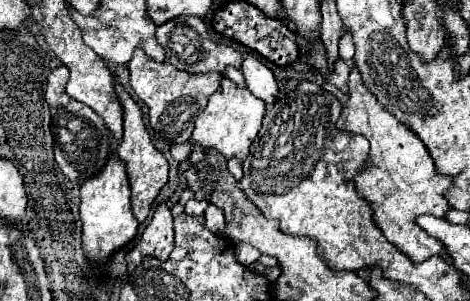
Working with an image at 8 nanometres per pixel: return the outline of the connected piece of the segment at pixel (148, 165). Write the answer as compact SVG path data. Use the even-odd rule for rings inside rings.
M112 70L114 74L114 84L116 84L116 94L118 94L118 100L124 108L124 136L118 144L118 156L126 162L126 170L128 170L128 180L130 180L130 188L132 188L132 212L134 216L144 222L148 212L150 212L150 204L154 202L154 198L158 196L158 192L162 190L162 186L166 184L168 180L168 162L166 158L154 148L148 132L146 132L146 126L144 126L144 118L142 118L142 110L140 106L132 100L132 96L126 92L126 88L122 84L118 84L118 76L116 72Z

